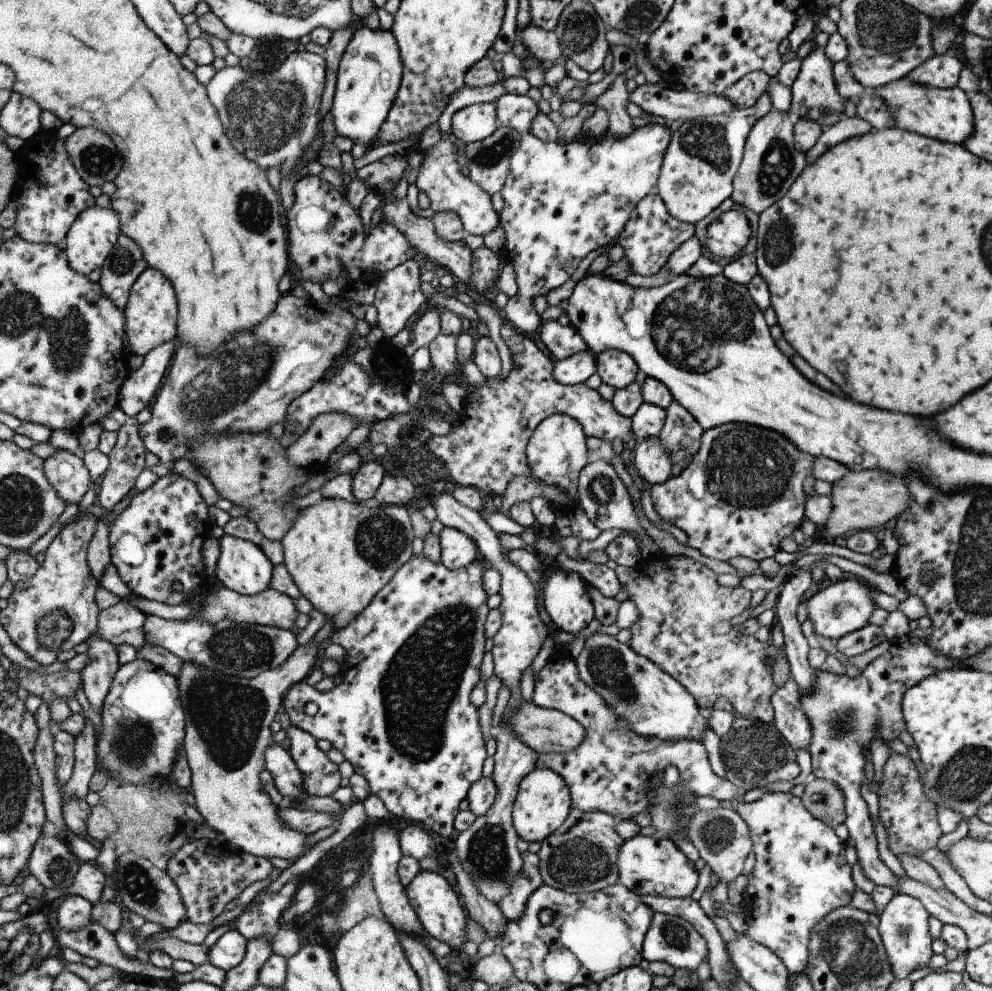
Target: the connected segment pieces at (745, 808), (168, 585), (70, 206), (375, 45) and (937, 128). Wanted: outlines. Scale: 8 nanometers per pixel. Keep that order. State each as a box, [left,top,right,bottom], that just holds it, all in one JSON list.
[[736,792,856,973],[106,473,213,605],[12,130,95,247],[332,27,404,148],[873,77,972,144]]

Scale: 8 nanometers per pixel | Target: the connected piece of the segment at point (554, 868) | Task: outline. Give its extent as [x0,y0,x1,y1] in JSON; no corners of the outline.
[537,809,625,894]

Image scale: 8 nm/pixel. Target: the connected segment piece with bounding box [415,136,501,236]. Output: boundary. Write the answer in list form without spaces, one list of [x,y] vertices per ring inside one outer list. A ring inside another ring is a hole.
[[[446,136],[432,148],[417,149],[423,156],[423,164],[418,170],[415,184],[430,200],[430,208],[439,211],[455,211],[459,214],[465,230],[469,234],[485,236],[491,234],[500,224],[500,215],[494,207],[492,196],[479,186],[465,170],[461,162],[457,141],[448,140]]]

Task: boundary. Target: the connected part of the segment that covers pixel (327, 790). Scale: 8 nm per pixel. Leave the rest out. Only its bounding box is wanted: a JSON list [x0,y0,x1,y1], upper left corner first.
[286,724,341,797]

